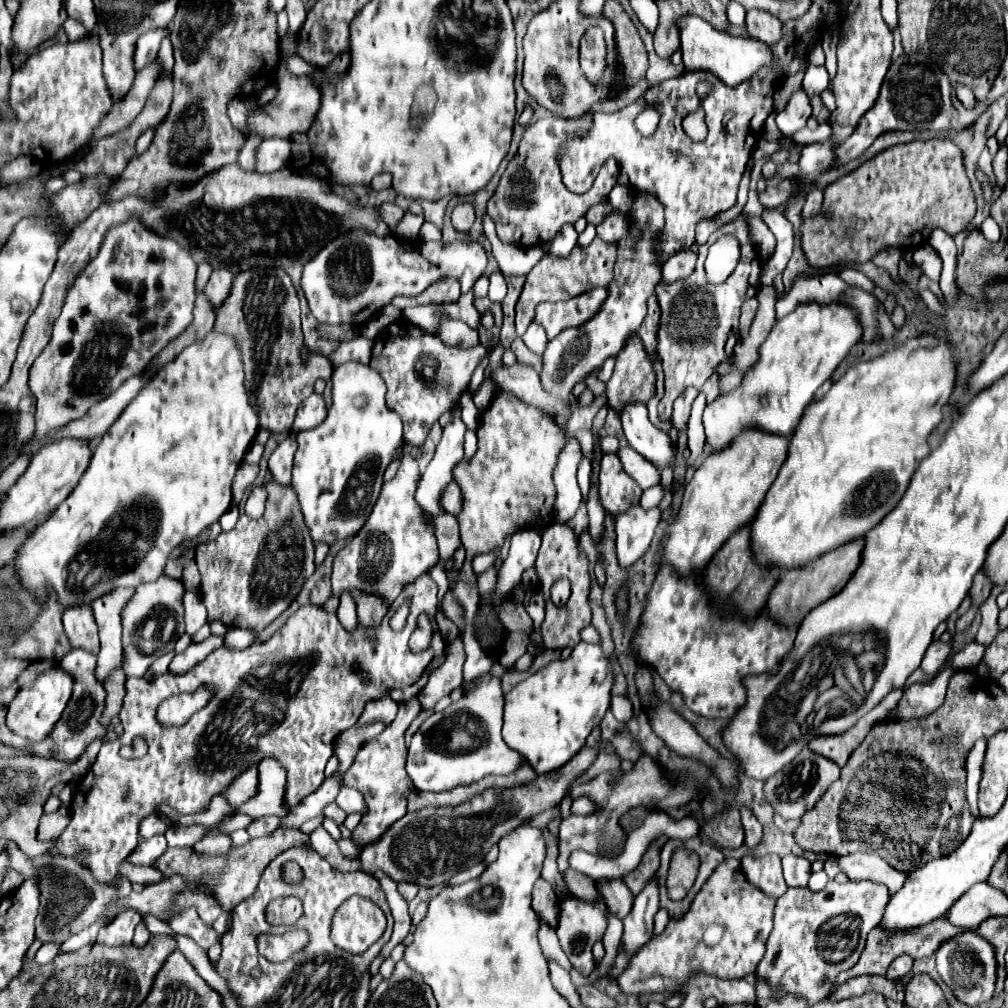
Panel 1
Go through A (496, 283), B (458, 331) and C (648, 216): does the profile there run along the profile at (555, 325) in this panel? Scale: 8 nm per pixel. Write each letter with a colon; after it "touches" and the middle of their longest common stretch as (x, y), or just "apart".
A: apart
B: apart
C: touches (586, 320)

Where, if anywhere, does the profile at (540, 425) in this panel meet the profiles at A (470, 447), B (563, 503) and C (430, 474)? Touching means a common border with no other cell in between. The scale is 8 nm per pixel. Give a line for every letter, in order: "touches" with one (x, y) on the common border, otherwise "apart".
A: touches (477, 447)
B: touches (553, 479)
C: touches (454, 468)

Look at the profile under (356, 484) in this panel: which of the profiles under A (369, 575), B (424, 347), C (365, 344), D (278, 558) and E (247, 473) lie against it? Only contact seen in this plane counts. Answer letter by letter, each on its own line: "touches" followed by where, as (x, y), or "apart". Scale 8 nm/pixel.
A: touches (369, 514)
B: touches (387, 405)
C: touches (352, 361)
D: touches (302, 513)
E: apart

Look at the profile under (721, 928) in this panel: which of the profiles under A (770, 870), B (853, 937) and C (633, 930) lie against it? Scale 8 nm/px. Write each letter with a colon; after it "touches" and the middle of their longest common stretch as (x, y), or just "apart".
A: touches (754, 884)
B: touches (768, 936)
C: touches (641, 947)

